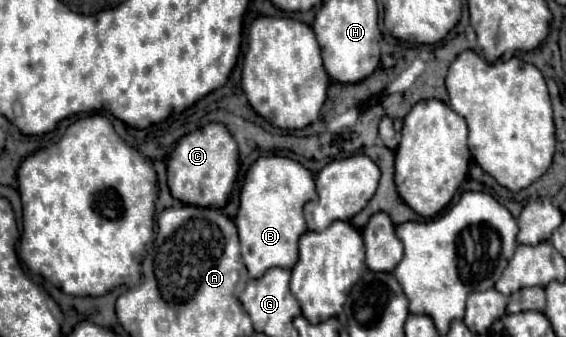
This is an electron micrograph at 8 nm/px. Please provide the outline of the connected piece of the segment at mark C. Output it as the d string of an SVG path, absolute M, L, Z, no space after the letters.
M209 123L205 129L197 129L185 135L167 159L169 189L173 199L197 205L197 207L225 207L231 199L233 185L239 173L239 151L233 135L223 123Z

